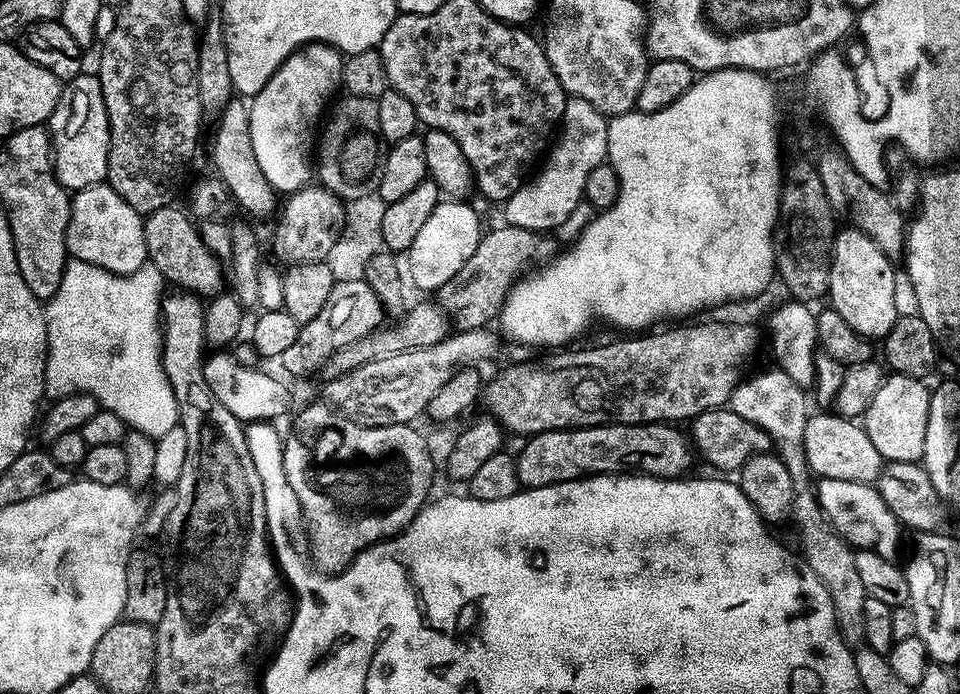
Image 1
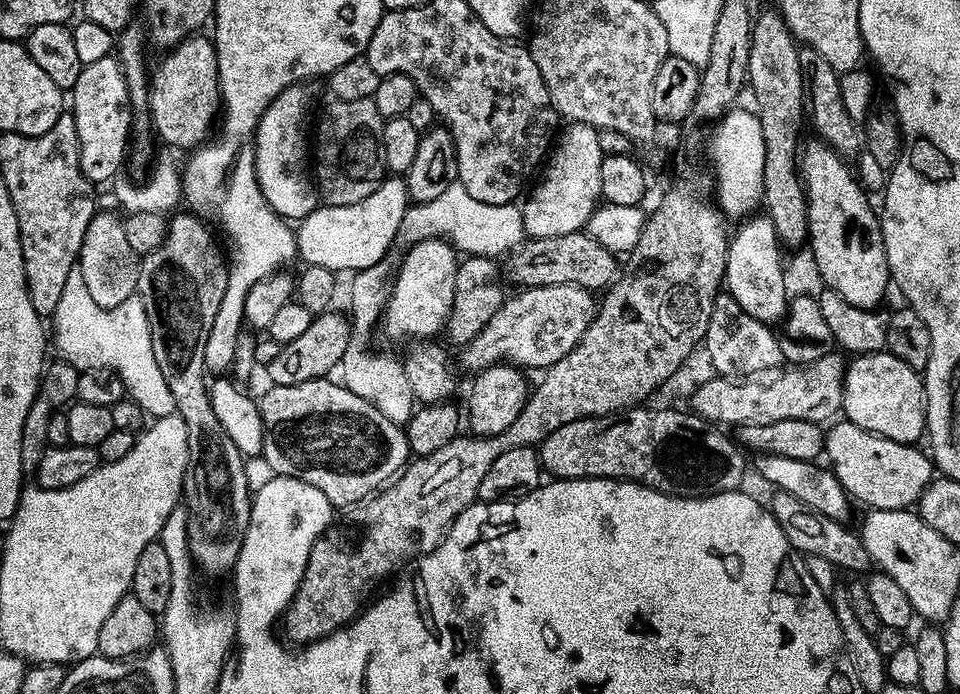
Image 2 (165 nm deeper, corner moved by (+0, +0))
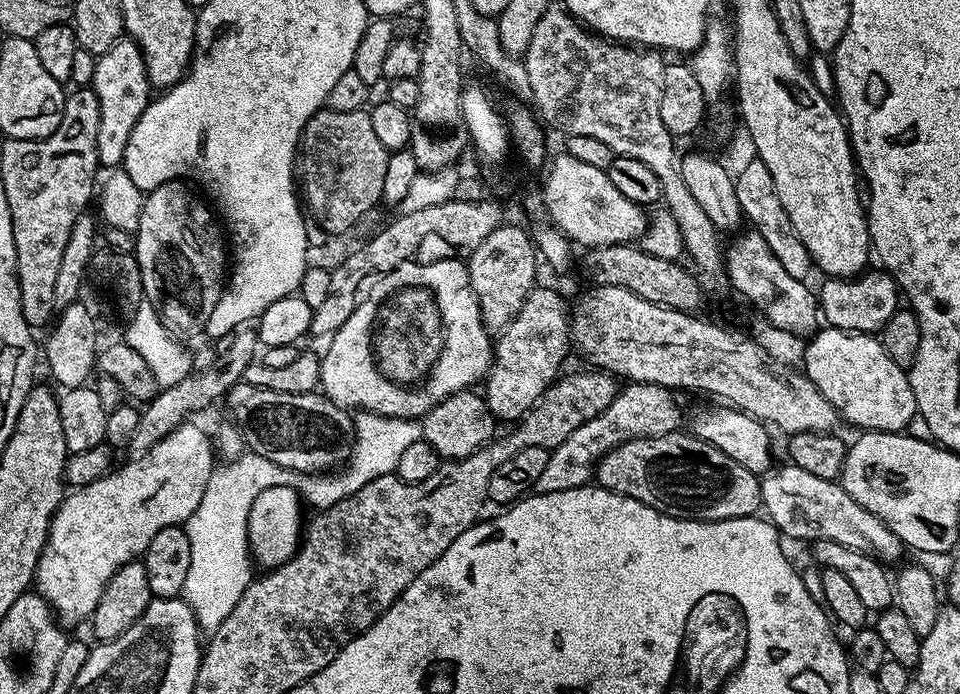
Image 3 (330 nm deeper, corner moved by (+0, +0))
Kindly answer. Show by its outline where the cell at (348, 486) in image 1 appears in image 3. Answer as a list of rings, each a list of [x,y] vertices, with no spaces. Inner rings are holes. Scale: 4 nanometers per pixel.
[[[243,382],[228,391],[226,405],[230,416],[242,430],[247,447],[262,458],[270,458],[278,466],[301,474],[324,474],[347,461],[354,443],[354,420],[345,409],[329,400],[319,391],[306,394],[278,394],[278,390],[266,390],[262,386],[250,386]]]

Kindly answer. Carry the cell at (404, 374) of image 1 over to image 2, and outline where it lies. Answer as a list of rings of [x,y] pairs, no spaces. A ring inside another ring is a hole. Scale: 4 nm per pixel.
[[[563,284],[562,286],[538,286],[517,291],[517,296],[509,295],[504,305],[486,322],[486,326],[469,344],[463,345],[460,360],[469,368],[472,374],[481,372],[495,364],[511,364],[521,370],[540,368],[547,370],[554,362],[566,358],[570,350],[582,338],[582,334],[592,325],[592,318],[596,315],[597,301],[592,301],[593,293],[577,284]]]

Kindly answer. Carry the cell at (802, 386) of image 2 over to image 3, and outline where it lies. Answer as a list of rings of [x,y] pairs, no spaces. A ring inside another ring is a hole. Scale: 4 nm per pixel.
[[[625,383],[617,391],[614,402],[610,402],[610,406],[602,410],[602,414],[578,426],[578,430],[574,430],[574,434],[570,434],[566,442],[549,451],[548,461],[538,478],[535,491],[557,492],[585,487],[593,479],[597,460],[602,459],[618,445],[628,440],[661,436],[677,431],[681,427],[680,404],[672,396],[675,396],[673,389],[663,388],[657,384]]]

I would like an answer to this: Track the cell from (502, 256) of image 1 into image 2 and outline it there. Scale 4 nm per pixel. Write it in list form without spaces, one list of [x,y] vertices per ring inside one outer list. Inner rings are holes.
[[[581,230],[570,234],[560,234],[557,237],[538,237],[525,239],[524,243],[507,257],[506,276],[521,289],[537,288],[538,286],[562,286],[577,284],[589,290],[607,289],[616,279],[617,253],[611,252]]]

